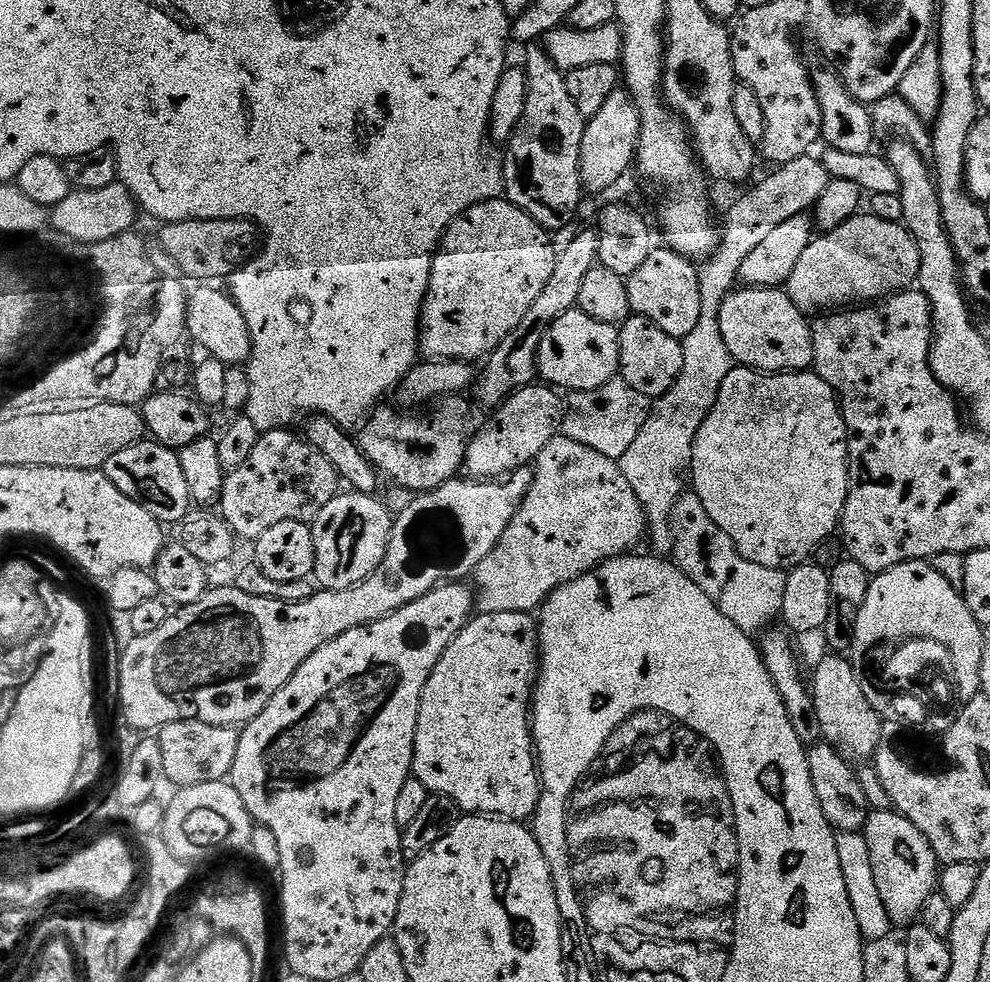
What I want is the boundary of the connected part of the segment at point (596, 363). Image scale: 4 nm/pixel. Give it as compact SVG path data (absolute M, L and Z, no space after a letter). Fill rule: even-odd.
M579 310L562 314L562 318L558 318L558 322L554 322L542 338L536 371L545 385L569 393L594 391L610 383L620 371L620 333L617 325L598 322L590 318L590 314Z

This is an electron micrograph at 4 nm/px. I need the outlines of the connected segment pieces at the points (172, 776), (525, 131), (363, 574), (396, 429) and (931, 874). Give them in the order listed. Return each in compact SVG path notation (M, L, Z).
M197 720L170 722L159 729L158 739L162 746L162 766L165 777L180 788L198 786L202 782L227 781L232 774L234 754L238 754L240 732L226 726L210 726Z
M532 46L527 49L528 64L528 101L526 114L522 114L520 127L512 135L507 145L508 161L503 161L504 196L514 206L518 206L534 222L547 228L549 233L559 233L561 228L567 228L577 223L579 202L586 195L582 174L580 173L580 159L582 158L582 138L586 117L574 106L574 98L570 98L570 90L566 90L565 73L553 64L543 47Z
M353 490L346 492L326 503L311 522L316 559L314 580L321 589L330 592L353 588L374 575L386 558L392 537L394 516L379 498Z
M453 394L441 399L435 405L433 412L428 410L408 410L412 412L399 412L396 408L377 407L363 421L359 429L358 443L361 451L376 471L404 488L409 488L412 494L423 494L441 488L448 480L455 480L461 475L468 458L468 448L472 445L478 429L481 427L482 419L476 411L477 405L471 399L460 394Z
M895 810L873 811L864 823L862 834L866 838L866 846L870 846L870 866L874 866L874 883L882 896L882 906L886 906L886 914L890 914L893 925L911 925L919 917L926 898L930 898L938 888L938 861L930 842Z

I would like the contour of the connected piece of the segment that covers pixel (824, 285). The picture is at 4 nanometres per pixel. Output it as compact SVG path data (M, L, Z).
M857 214L842 226L812 239L794 274L790 274L786 291L800 312L831 314L887 300L889 296L911 289L919 278L918 242L907 227L871 214Z

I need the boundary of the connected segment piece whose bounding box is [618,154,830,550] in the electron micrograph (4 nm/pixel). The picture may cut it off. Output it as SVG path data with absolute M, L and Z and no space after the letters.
M809 154L794 158L794 162L779 165L757 188L750 189L725 214L724 220L722 216L720 245L716 247L711 259L703 265L700 274L700 289L704 291L702 318L682 342L682 374L678 374L675 386L651 405L648 421L638 438L631 443L630 450L619 458L620 469L622 474L626 474L626 482L630 482L630 490L634 490L634 494L638 494L638 502L642 502L644 518L650 529L650 540L652 536L652 544L656 548L668 550L672 547L672 511L680 495L686 491L686 477L690 472L698 430L702 422L706 422L718 398L718 390L722 382L726 382L726 374L730 374L734 367L730 350L726 350L726 338L722 338L722 302L737 287L742 262L746 262L746 258L754 254L755 248L774 229L782 226L782 222L811 213L818 198L822 198L830 177L823 159L816 157L815 160L814 157L815 155Z

